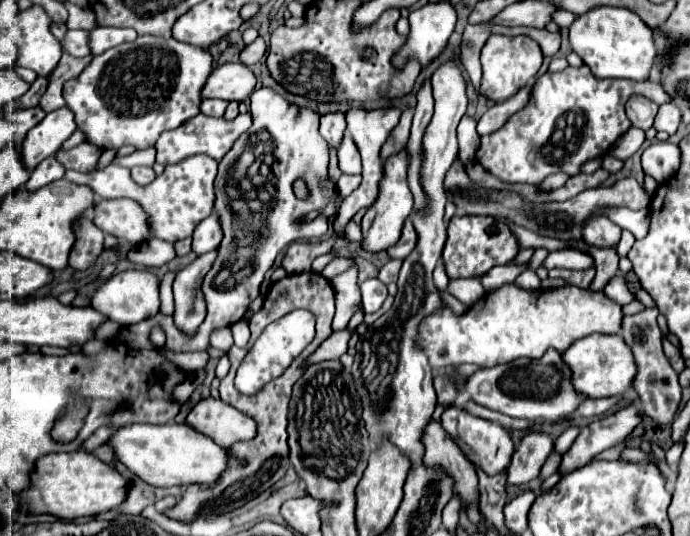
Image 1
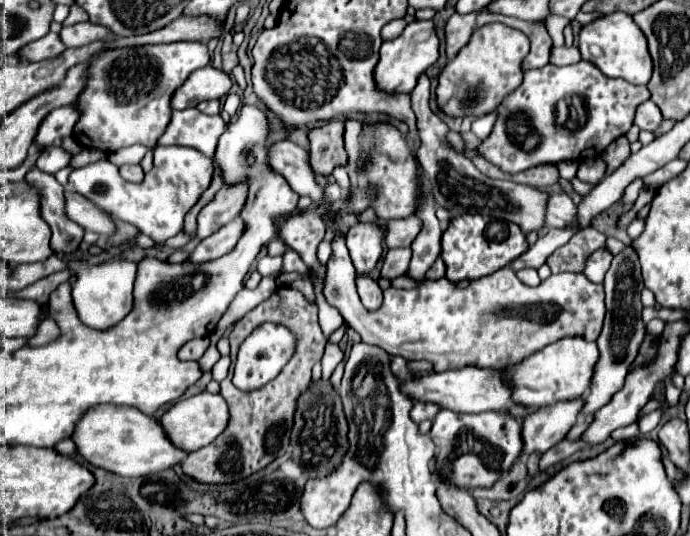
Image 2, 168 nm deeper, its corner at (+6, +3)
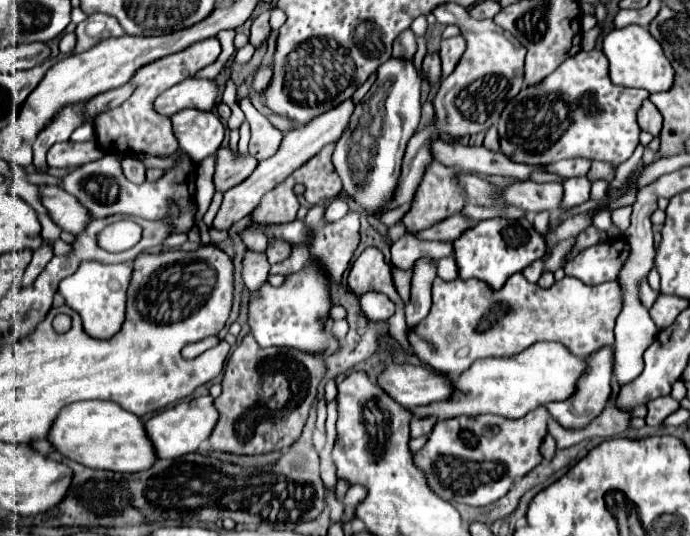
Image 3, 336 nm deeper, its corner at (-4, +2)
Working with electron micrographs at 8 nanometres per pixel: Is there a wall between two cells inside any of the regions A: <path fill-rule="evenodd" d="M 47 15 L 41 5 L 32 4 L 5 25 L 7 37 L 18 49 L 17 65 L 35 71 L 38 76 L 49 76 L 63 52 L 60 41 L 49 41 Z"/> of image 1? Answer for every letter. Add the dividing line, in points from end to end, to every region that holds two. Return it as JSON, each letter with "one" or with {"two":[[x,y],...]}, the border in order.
{"A":"one"}

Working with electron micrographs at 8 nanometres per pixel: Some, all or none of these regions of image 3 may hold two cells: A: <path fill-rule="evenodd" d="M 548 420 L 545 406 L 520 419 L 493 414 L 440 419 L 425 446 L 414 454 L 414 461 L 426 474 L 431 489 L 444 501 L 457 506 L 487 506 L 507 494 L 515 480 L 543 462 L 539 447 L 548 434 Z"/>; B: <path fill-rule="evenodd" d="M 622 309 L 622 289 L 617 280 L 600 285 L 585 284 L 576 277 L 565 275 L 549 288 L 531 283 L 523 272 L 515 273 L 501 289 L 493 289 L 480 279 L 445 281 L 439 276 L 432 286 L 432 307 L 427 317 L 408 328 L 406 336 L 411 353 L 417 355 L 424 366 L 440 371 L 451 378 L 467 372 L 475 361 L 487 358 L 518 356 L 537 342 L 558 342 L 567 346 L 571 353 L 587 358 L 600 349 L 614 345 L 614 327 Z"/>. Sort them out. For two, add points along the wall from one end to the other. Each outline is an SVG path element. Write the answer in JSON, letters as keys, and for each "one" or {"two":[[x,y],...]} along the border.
{"A":"one","B":"one"}

